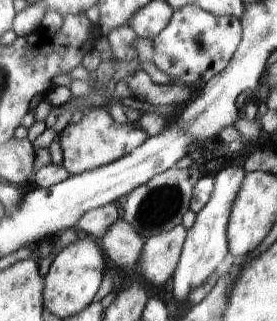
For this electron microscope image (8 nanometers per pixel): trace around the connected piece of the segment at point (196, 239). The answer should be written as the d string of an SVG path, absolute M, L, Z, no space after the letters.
M227 166L213 178L213 194L210 201L196 214L194 223L187 230L176 269L172 274L173 298L175 298L173 302L175 304L187 302L187 296L191 290L203 284L205 280L211 281L219 276L216 272L217 267L221 266L223 258L230 251L229 235L227 234L230 214L245 178L246 172L242 166Z

